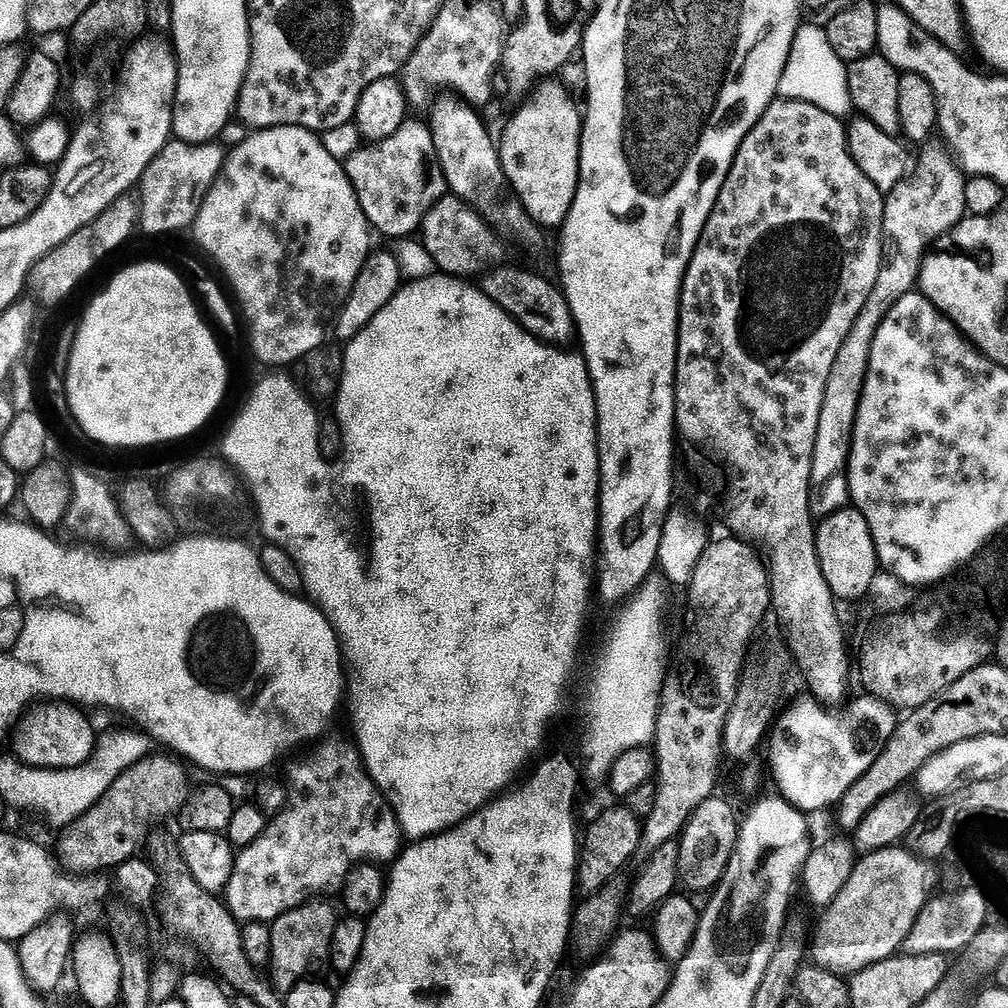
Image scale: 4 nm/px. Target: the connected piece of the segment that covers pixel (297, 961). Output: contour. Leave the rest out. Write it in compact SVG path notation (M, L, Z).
M313 898L306 904L299 904L294 910L282 914L277 920L271 921L272 931L272 959L270 971L276 979L275 987L286 994L298 980L309 975L312 968L312 959L316 952L324 948L324 943L335 937L338 927L336 912L324 901L324 898Z

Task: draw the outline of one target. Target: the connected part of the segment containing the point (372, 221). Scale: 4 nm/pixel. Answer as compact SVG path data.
M413 118L406 119L389 138L361 147L349 155L344 165L369 227L391 240L411 237L419 229L425 214L448 192L431 129Z

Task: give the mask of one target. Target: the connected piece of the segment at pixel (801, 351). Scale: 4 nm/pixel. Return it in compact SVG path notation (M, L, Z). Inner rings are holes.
M777 98L760 115L760 121L752 127L740 143L740 149L736 151L736 157L732 162L732 169L729 170L716 198L716 204L713 205L712 212L704 223L700 240L697 241L688 262L688 268L685 270L684 284L680 287L679 334L692 336L692 342L686 352L676 352L676 392L682 392L682 396L676 396L676 420L684 420L684 414L687 414L691 422L692 412L694 412L694 402L686 398L686 388L690 390L690 384L686 384L690 380L686 378L706 378L706 382L726 382L726 388L732 388L732 396L736 396L736 400L744 396L740 404L748 404L748 400L752 400L752 404L760 404L760 424L764 424L764 404L768 404L768 408L784 408L784 420L780 420L780 432L784 432L784 444L792 444L792 456L796 456L796 464L800 464L800 468L792 472L792 476L796 476L796 480L792 480L792 484L796 484L796 496L788 496L792 488L784 488L784 508L788 508L788 504L796 504L796 508L804 512L804 468L812 468L812 455L816 445L824 391L838 350L843 346L850 330L856 325L856 319L859 318L864 303L868 301L878 282L880 269L885 265L885 203L885 193L880 192L878 186L859 169L858 163L849 152L848 129L843 119L805 101ZM740 376L748 376L748 384L744 384Z

